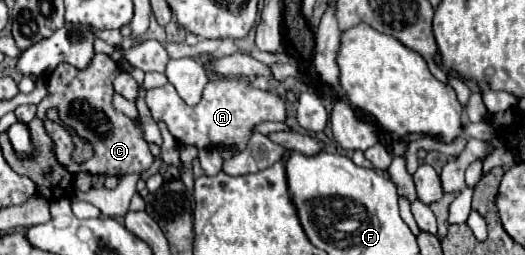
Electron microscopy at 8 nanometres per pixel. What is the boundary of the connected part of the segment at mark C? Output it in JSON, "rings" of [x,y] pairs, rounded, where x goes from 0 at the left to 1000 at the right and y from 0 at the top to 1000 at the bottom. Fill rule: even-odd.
{"rings":[[[181,212],[166,275],[143,275],[139,259],[112,251],[90,306],[90,376],[70,416],[70,455],[86,455],[93,424],[109,424],[120,486],[143,510],[154,541],[170,549],[181,580],[177,620],[150,643],[150,675],[170,682],[246,682],[284,667],[291,643],[291,604],[276,557],[272,510],[261,478],[250,478],[238,447],[223,439],[211,408],[215,392],[215,314],[227,298],[230,267],[219,235],[200,212]]]}

